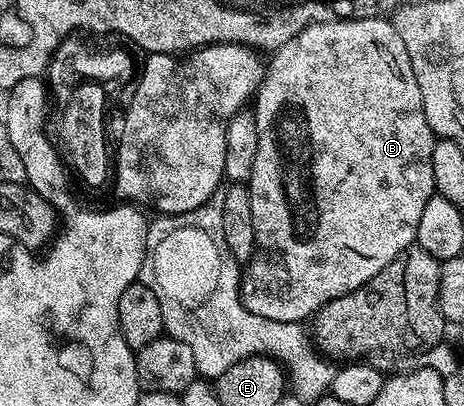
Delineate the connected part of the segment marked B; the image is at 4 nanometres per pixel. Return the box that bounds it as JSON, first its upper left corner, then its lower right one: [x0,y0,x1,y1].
[241,17,437,322]

